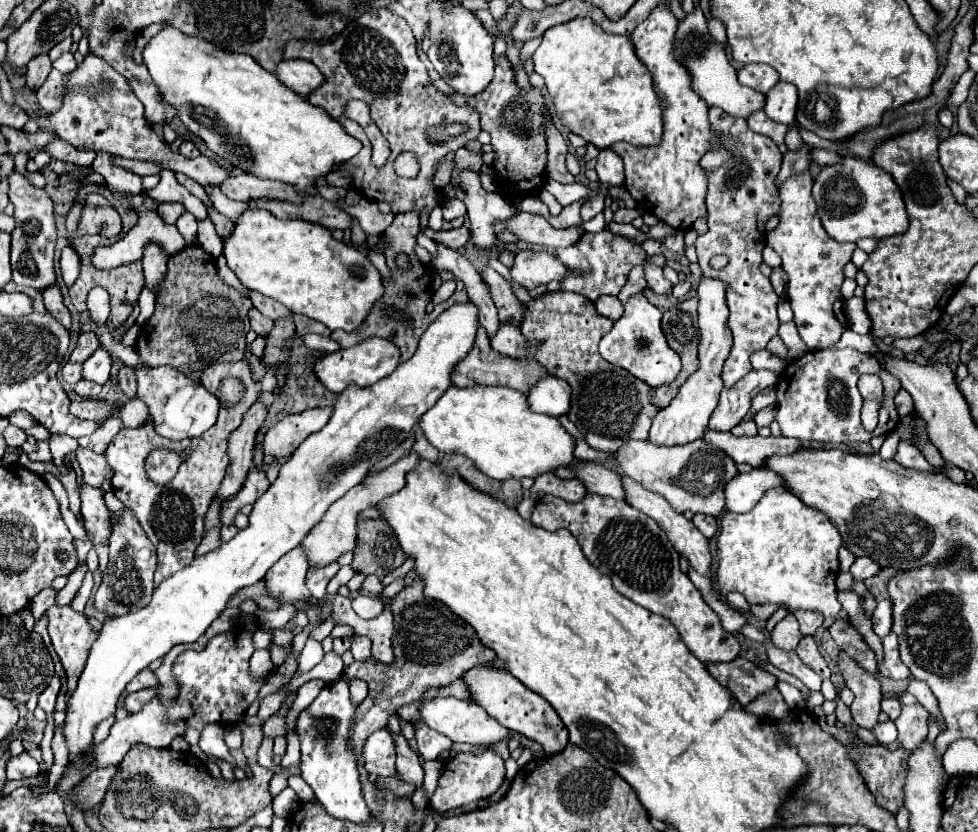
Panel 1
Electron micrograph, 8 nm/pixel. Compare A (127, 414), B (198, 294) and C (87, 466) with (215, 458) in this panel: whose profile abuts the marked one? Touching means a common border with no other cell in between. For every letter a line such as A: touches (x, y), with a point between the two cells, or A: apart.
A: touches (136, 428)
B: touches (222, 362)
C: touches (109, 465)

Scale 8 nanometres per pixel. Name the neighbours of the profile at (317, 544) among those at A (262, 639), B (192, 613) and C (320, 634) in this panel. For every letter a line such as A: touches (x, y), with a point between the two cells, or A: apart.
A: apart
B: touches (330, 506)
C: apart

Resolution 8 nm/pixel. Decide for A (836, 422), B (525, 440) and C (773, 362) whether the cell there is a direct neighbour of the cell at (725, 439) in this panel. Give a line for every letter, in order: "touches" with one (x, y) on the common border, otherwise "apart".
A: touches (791, 437)
B: apart
C: apart

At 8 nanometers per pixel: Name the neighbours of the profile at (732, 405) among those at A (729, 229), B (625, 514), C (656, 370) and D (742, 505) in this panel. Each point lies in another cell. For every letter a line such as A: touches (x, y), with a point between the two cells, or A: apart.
A: touches (739, 379)
B: apart
C: apart
D: apart

